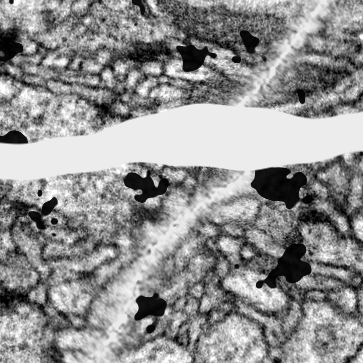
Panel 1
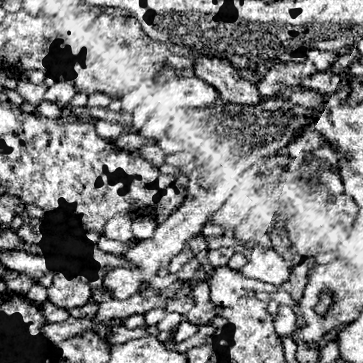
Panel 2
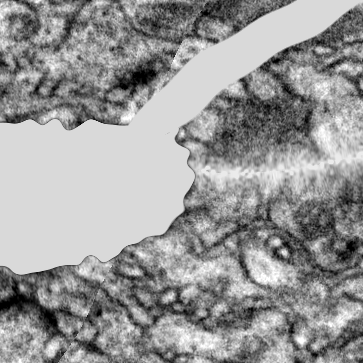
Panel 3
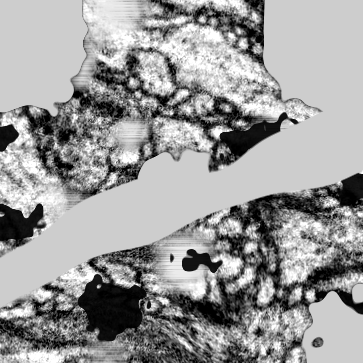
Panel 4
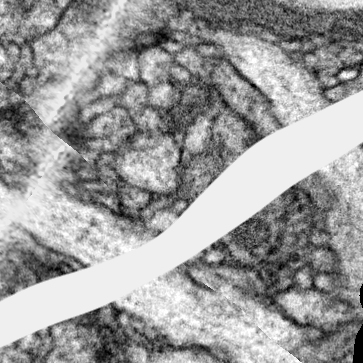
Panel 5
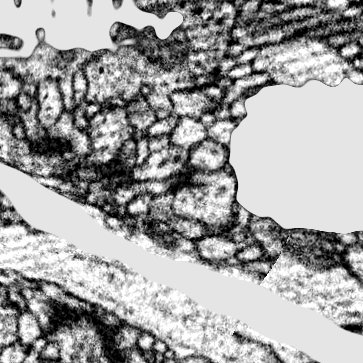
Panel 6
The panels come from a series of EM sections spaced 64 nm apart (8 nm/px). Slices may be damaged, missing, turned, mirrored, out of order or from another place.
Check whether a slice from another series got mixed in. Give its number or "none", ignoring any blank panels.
none

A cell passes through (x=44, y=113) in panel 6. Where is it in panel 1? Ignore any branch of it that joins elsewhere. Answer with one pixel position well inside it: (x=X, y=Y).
(x=58, y=58)

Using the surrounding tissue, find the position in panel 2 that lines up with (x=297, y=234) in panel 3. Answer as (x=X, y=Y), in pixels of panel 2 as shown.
(x=279, y=219)

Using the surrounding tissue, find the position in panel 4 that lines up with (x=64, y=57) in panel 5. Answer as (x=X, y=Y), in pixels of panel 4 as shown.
(x=282, y=314)

